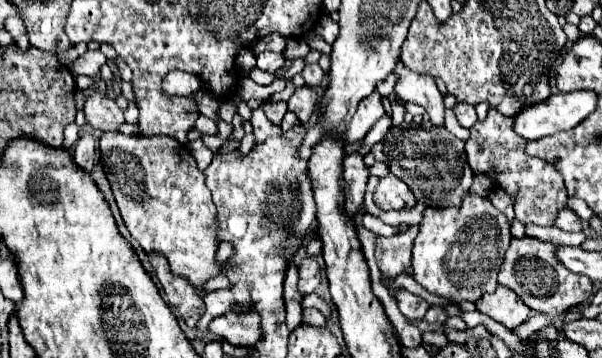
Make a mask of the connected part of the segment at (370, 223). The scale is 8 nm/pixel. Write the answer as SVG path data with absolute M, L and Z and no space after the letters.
M362 216L362 225L368 230L372 231L379 236L392 236L398 233L403 233L408 230L409 225L402 224L398 228L397 226L390 226L382 222L380 219L377 219L374 216Z

